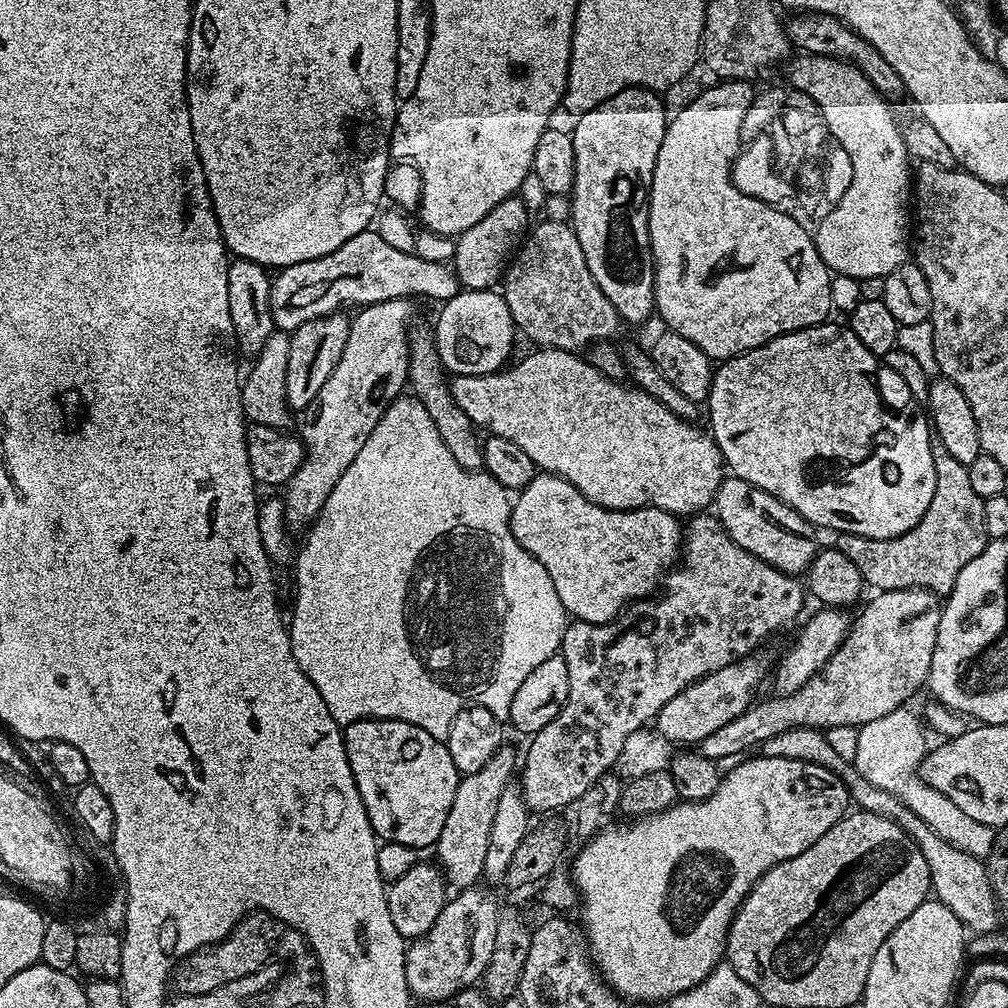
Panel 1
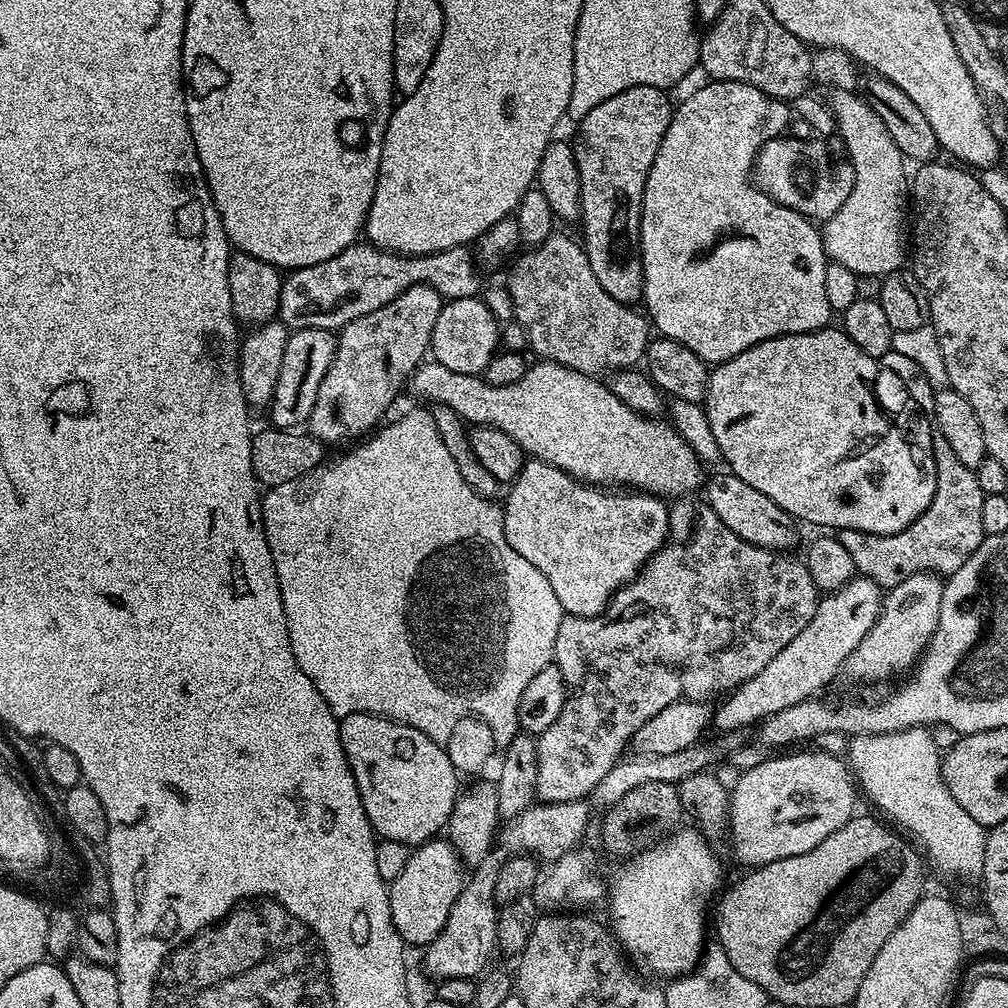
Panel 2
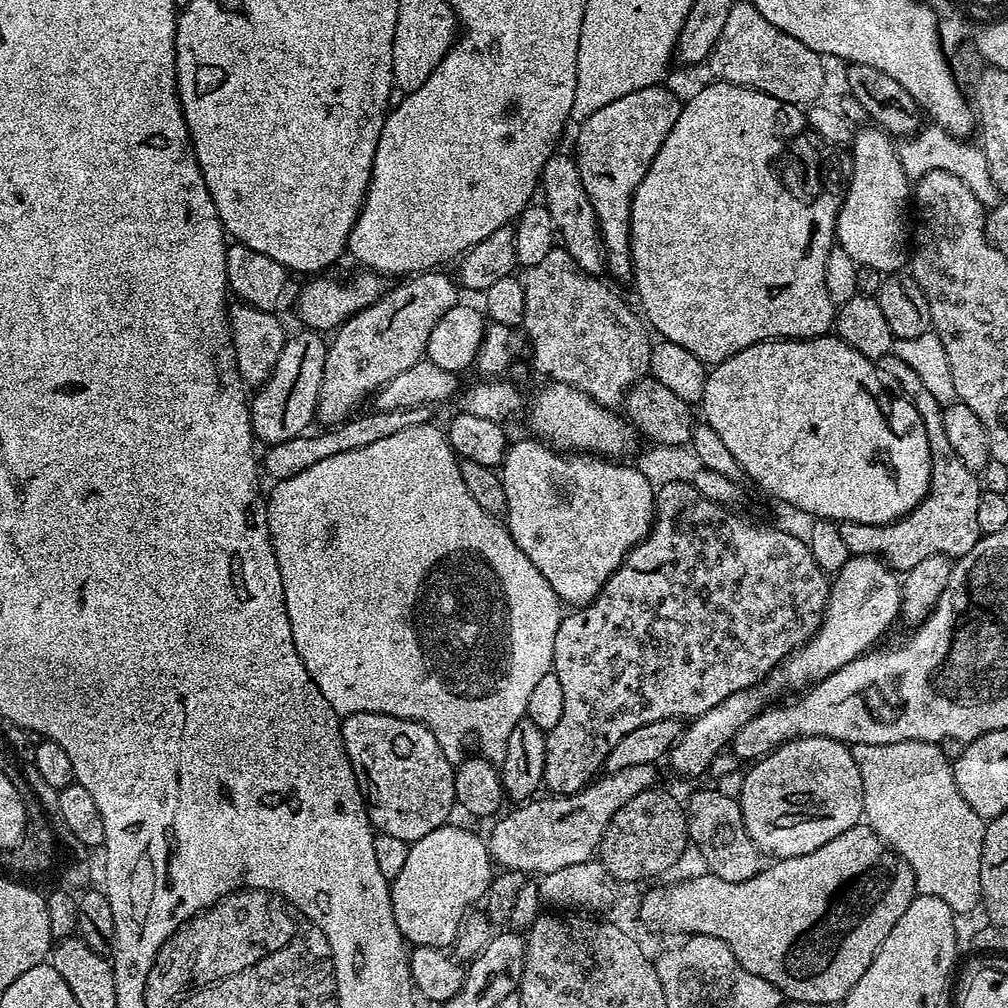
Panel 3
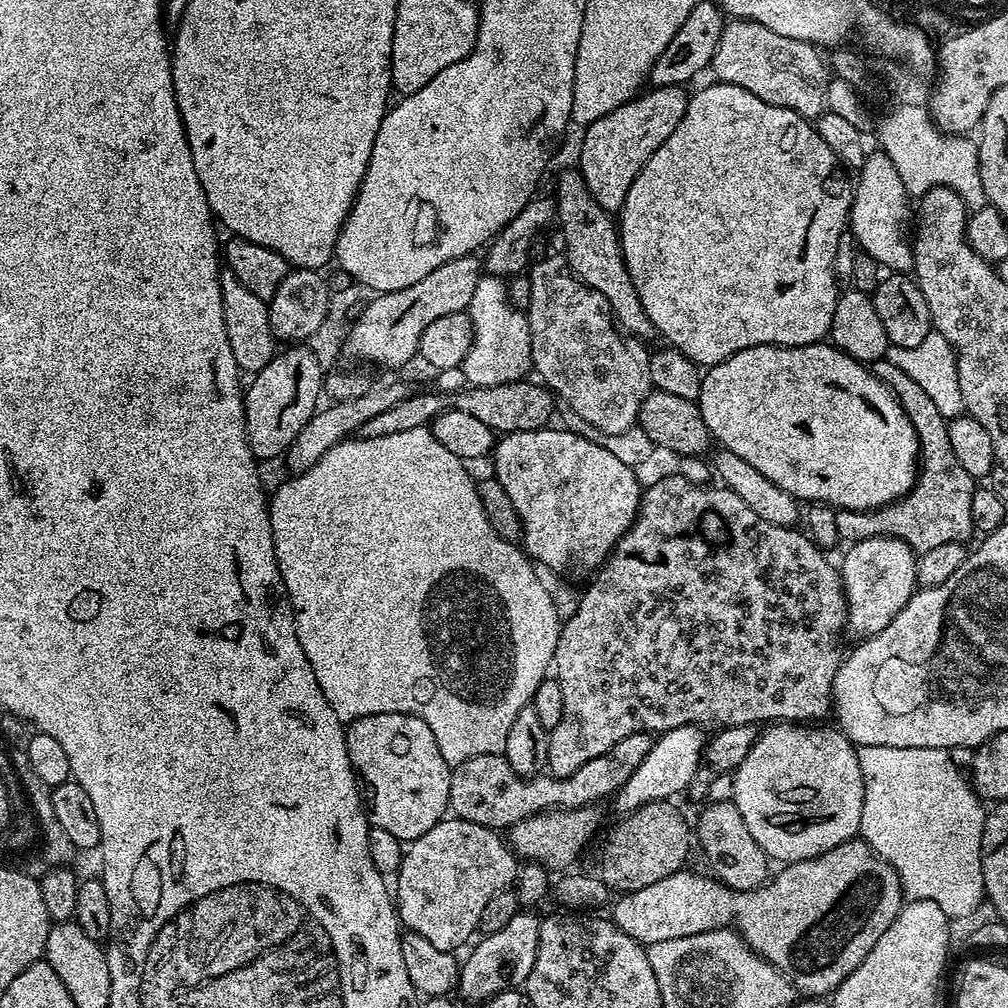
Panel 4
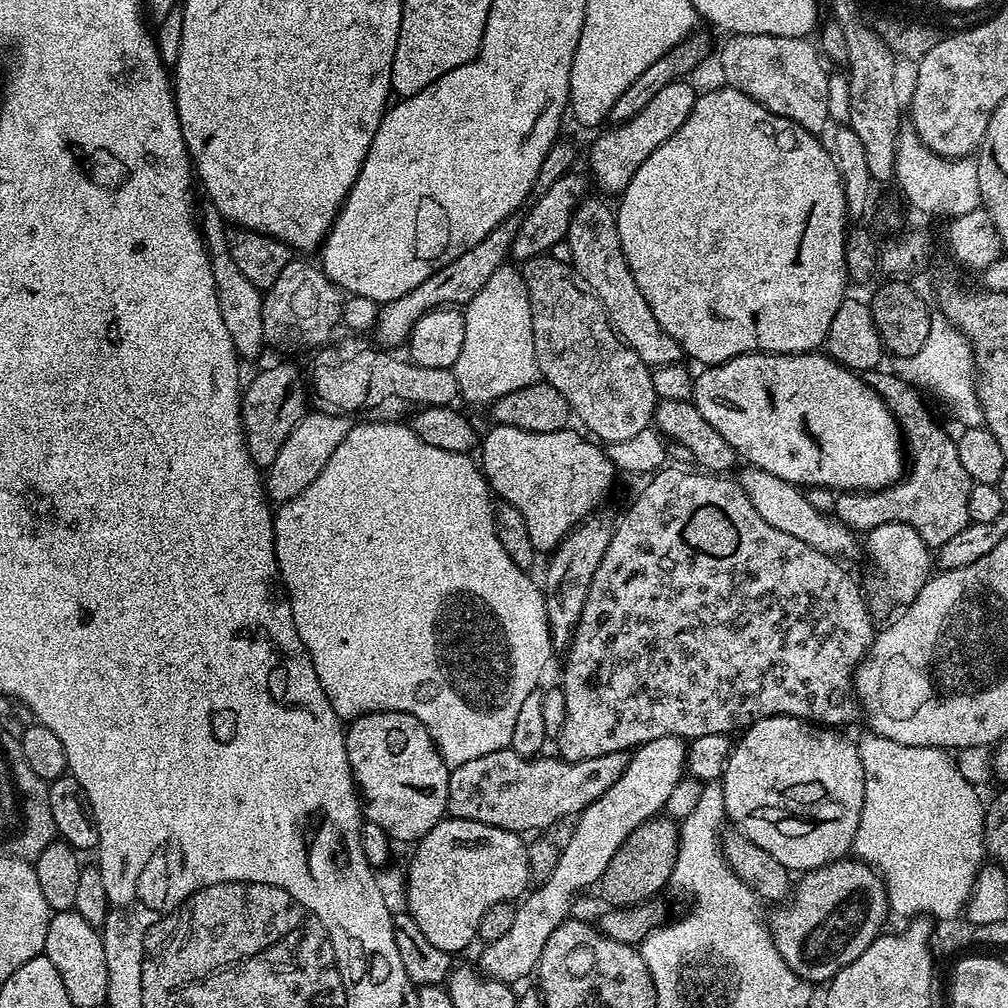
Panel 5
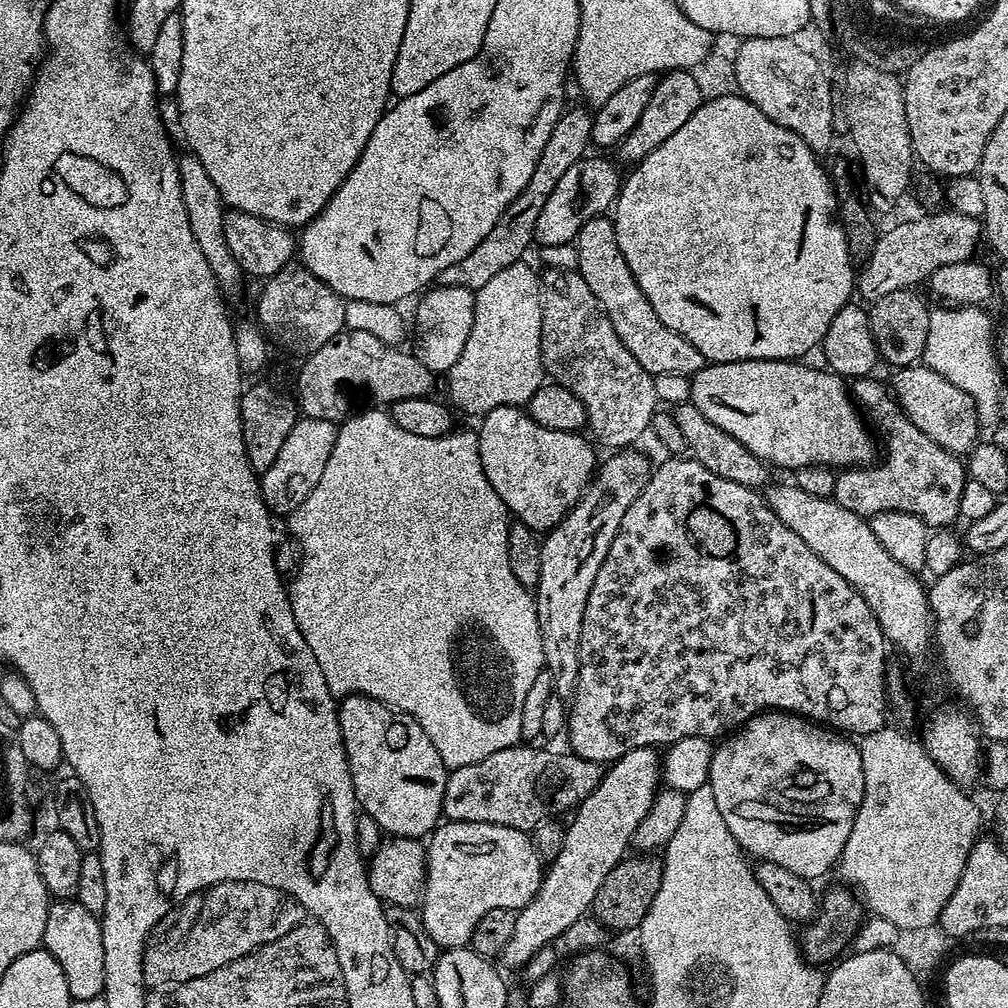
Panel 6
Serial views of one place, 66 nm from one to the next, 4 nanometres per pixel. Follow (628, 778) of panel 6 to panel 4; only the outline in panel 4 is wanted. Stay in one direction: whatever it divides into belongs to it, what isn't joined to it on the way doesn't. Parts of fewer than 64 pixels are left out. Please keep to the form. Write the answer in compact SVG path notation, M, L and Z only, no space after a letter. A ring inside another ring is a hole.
M683 724L672 728L669 732L661 732L655 737L650 754L642 758L642 766L630 774L619 791L615 793L614 801L621 808L621 813L627 814L655 800L672 800L676 795L687 793L695 772L702 765L702 757L706 752L705 729L699 724ZM535 911L517 912L514 918L510 918L510 922L506 922L506 926L502 926L502 930L494 930L494 934L489 936L481 935L471 945L472 953L466 958L463 957L459 965L458 993L460 992L461 1001L469 1000L472 1006L479 1006L491 996L519 989L528 981L530 970L534 970L534 958L538 954L541 921L541 917L532 912Z

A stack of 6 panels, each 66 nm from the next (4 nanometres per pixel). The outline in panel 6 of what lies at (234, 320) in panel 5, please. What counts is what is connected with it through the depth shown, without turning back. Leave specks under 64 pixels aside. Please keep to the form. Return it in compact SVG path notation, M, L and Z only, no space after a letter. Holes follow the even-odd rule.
M184 154L179 157L178 174L182 182L182 198L186 202L186 218L190 218L190 231L194 233L194 242L198 242L202 254L206 254L206 262L210 262L210 270L214 274L216 284L225 297L231 298L240 292L246 283L244 271L234 262L234 254L230 254L230 246L226 246L226 230L222 230L226 205L218 194L218 186L214 186L210 174L206 174L206 166L194 155Z

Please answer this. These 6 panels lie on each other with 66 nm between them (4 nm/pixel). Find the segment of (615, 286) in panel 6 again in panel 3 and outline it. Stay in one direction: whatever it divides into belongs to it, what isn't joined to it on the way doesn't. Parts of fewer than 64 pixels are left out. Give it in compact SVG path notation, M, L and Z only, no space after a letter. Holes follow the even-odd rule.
M552 155L540 175L542 203L548 208L555 235L565 252L574 258L576 265L590 276L599 277L605 271L604 243L600 237L600 220L590 206L590 194L582 186L582 174L571 155Z

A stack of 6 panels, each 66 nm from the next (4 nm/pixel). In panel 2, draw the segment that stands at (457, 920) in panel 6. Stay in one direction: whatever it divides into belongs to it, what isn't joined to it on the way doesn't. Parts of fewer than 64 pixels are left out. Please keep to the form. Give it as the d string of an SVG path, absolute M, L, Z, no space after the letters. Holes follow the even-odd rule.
M433 838L412 848L410 862L388 884L390 914L405 945L427 946L438 938L465 883L465 865L447 839Z

